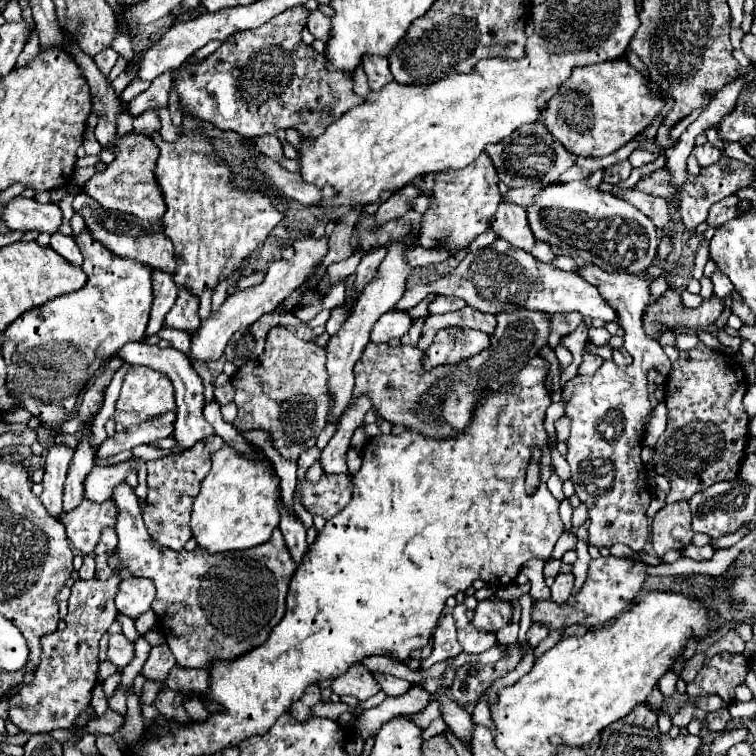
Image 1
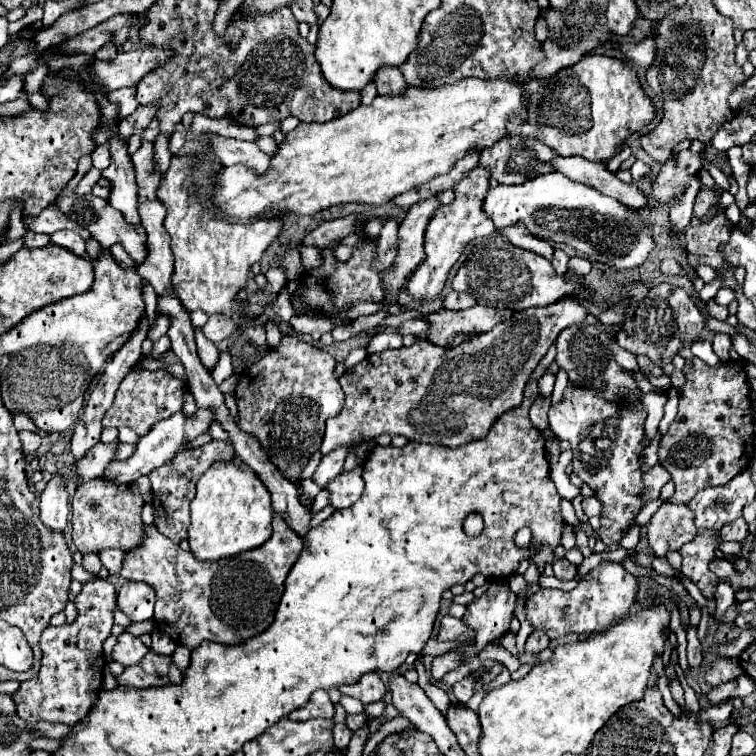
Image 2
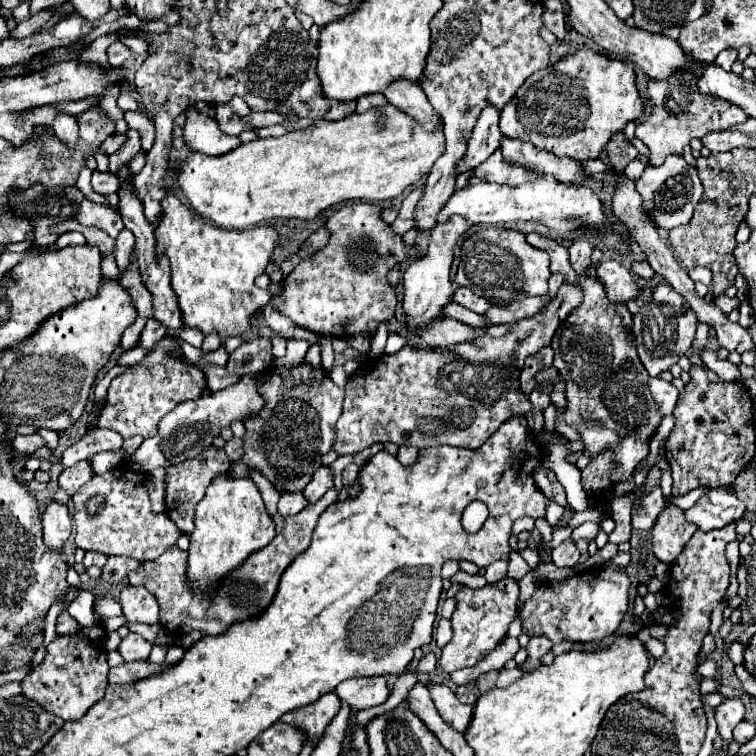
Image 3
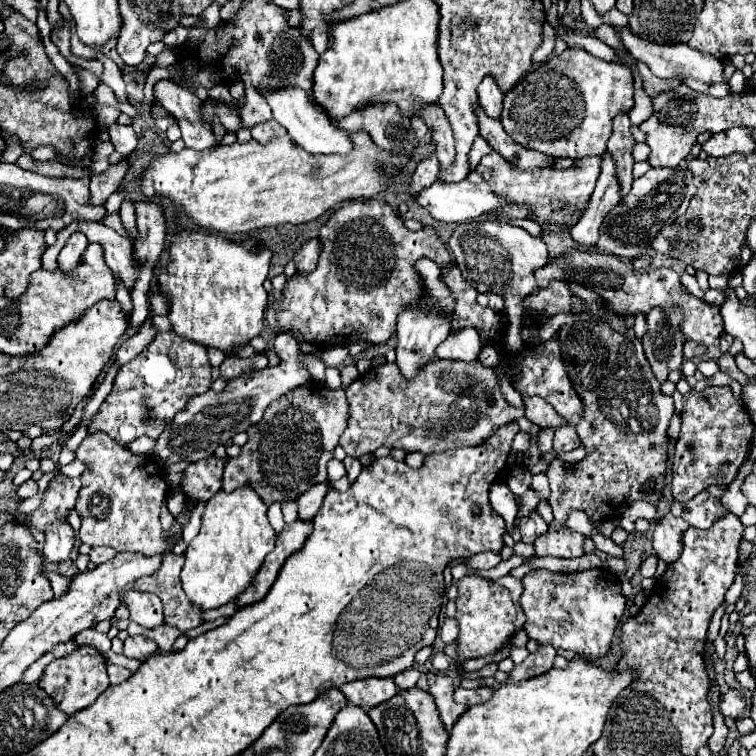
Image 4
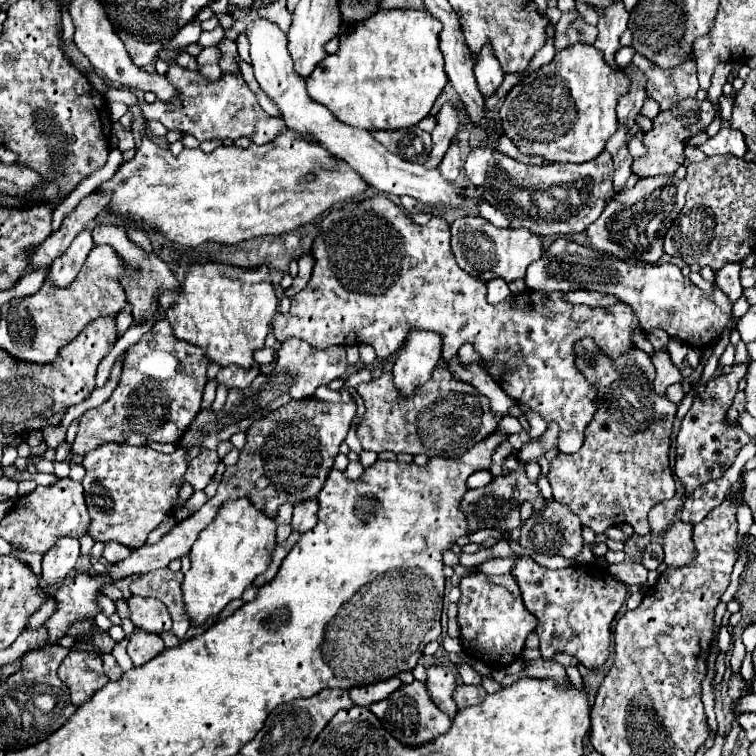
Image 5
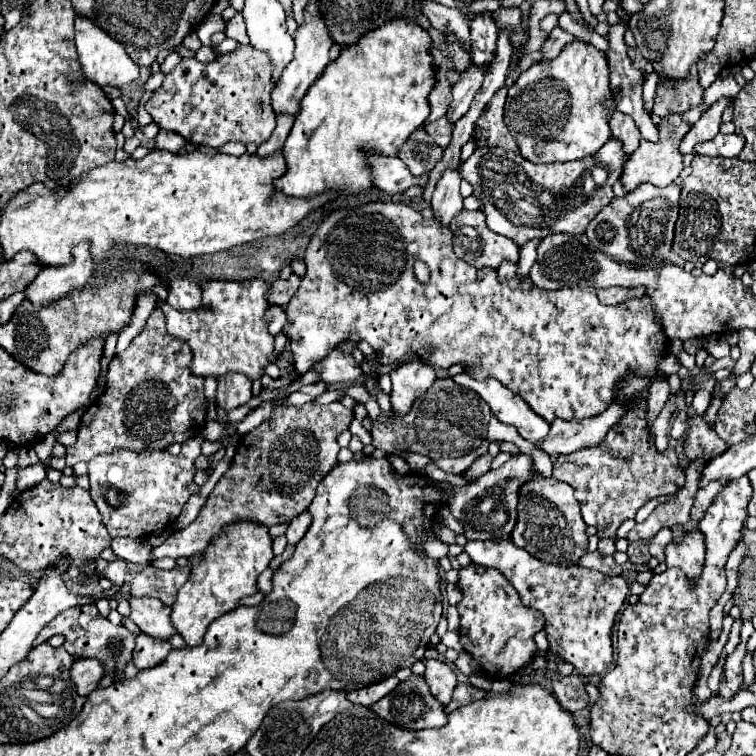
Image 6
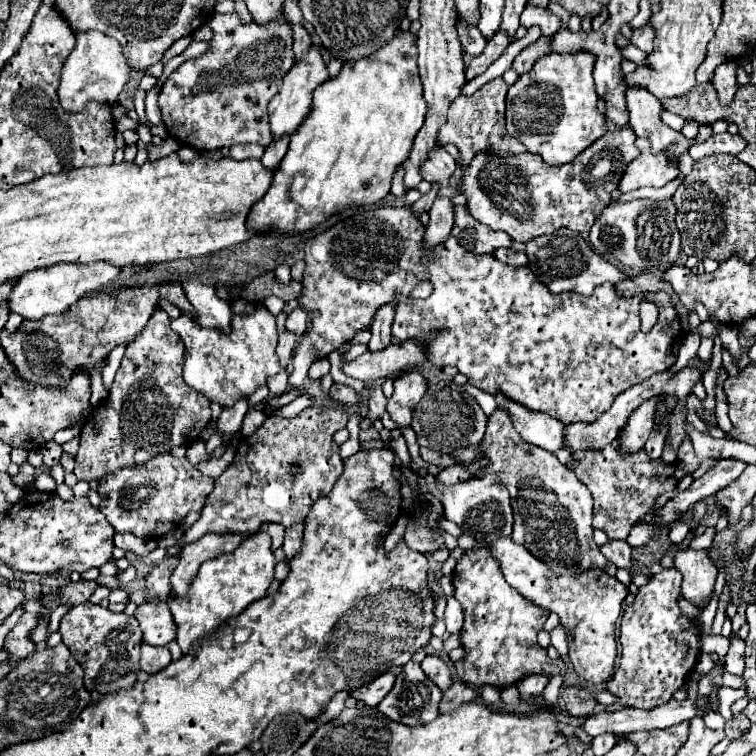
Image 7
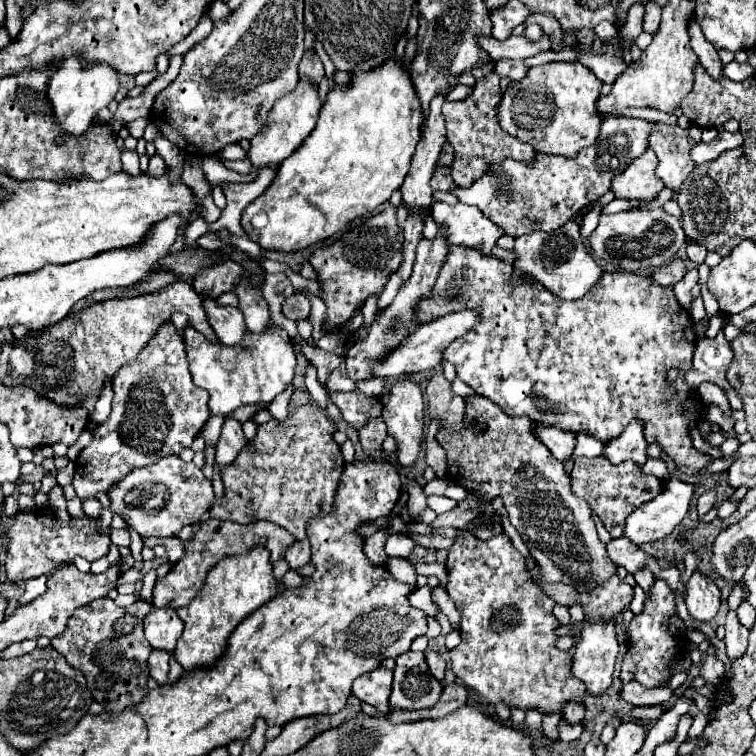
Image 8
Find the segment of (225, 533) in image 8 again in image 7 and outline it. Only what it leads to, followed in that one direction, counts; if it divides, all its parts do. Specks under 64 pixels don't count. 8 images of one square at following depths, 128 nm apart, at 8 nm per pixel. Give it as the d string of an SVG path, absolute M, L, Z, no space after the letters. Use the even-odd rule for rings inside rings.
M266 522L266 524L262 524L260 532L266 532L266 534L272 536L272 552L276 552L282 546L282 542L284 542L284 528L282 528L282 524ZM208 532L204 534L200 540L182 546L180 550L180 564L176 566L176 570L170 576L170 586L174 596L182 598L194 576L198 574L198 568L202 562L212 560L224 552L234 552L234 548L240 546L242 540L246 540L248 534L234 534L234 532L226 532L226 534L214 534Z

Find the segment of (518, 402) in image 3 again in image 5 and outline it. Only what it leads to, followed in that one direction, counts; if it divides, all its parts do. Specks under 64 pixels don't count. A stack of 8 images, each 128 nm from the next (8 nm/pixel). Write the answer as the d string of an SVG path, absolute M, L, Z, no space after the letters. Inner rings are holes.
M434 370L434 376L422 386L414 398L400 398L390 374L382 374L378 380L358 386L358 394L364 398L366 416L356 430L362 448L376 454L390 450L394 454L426 454L454 458L468 452L474 444L490 436L500 416L490 412L488 400L470 384L454 380L454 376L444 370Z

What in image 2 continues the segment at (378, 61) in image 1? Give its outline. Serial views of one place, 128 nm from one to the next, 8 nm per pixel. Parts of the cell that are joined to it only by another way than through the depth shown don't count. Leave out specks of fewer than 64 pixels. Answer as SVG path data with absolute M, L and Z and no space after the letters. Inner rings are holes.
M382 68L382 72L378 72L374 84L376 84L380 96L398 96L398 94L406 92L406 88L408 88L408 84L398 68Z

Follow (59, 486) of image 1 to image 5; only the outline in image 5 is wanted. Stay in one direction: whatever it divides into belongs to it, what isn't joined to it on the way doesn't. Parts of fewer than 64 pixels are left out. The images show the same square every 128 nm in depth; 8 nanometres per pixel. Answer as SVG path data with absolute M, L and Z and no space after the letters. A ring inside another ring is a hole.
M70 538L58 540L58 544L42 558L42 580L46 584L46 590L66 580L68 572L76 566L78 556L80 556L78 540Z

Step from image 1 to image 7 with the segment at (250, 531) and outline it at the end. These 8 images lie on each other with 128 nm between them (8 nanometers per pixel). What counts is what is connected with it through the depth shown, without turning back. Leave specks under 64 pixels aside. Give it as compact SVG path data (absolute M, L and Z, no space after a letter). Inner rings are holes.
M264 532L250 534L234 552L204 562L190 586L190 592L184 598L166 600L178 626L176 642L182 652L188 652L192 642L202 640L204 636L214 636L230 618L242 614L252 602L264 598L274 580L274 566L276 560L270 550L270 536Z

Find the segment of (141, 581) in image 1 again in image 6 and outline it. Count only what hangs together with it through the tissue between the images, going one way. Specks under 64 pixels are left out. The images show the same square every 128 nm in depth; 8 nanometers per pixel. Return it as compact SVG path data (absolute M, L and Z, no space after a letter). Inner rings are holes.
M132 598L130 610L130 618L140 628L140 632L156 640L170 640L176 634L170 624L170 608L158 598Z

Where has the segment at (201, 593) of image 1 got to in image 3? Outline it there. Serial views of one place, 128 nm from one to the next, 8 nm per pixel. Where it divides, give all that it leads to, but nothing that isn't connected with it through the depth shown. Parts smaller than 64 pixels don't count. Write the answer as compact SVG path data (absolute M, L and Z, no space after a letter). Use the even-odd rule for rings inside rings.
M330 488L314 508L304 508L298 516L274 516L276 522L276 538L270 542L270 546L262 548L262 552L256 552L226 580L226 588L218 592L218 596L190 596L186 592L186 552L176 548L170 548L170 552L164 552L158 560L142 564L138 572L130 572L128 580L132 586L144 586L150 594L156 596L160 606L160 626L166 630L180 630L182 634L188 634L192 630L200 630L206 636L222 634L232 622L246 620L252 616L258 616L274 598L278 582L286 566L308 548L312 532L316 528L318 516L326 510L328 504L338 500L338 490Z

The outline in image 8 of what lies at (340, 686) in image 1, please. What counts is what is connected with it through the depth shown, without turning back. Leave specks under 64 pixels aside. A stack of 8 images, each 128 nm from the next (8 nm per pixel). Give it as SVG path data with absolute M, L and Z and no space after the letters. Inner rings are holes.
M384 666L356 678L354 686L352 686L352 694L358 700L372 704L382 714L390 712L390 704L388 704L390 690L392 690L392 670L388 670Z

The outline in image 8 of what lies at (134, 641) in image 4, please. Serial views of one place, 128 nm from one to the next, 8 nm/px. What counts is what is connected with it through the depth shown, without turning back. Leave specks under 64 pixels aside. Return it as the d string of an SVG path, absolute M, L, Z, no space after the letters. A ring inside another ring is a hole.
M152 650L150 660L148 660L148 668L150 668L150 676L158 684L166 684L168 682L168 662L170 662L170 654L168 652Z

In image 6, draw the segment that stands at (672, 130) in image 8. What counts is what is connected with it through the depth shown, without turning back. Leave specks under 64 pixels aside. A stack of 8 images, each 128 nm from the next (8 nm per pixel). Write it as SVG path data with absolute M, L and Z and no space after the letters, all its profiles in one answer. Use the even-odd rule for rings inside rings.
M621 19L616 25L611 25L608 33L609 49L606 52L608 56L608 68L610 68L610 88L612 88L612 94L616 98L616 108L628 116L634 118L638 130L642 132L642 138L644 140L650 140L650 142L658 142L658 126L652 122L650 118L650 112L646 110L646 104L642 100L642 86L644 86L644 74L632 66L630 58L627 54L627 46L624 41L625 30L627 22Z

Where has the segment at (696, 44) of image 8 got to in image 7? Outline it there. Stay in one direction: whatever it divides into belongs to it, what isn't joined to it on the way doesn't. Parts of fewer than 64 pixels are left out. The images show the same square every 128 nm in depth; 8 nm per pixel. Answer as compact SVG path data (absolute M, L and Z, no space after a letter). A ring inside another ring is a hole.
M724 62L720 66L716 66L716 72L712 76L712 84L718 92L718 98L722 100L722 104L728 104L736 92L736 74L734 74L736 66L732 62Z

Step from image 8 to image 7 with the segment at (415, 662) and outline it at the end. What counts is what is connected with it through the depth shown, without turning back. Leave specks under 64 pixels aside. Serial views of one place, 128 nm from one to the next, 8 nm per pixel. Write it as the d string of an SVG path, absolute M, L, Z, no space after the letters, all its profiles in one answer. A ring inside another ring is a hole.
M410 660L402 668L402 674L396 676L396 684L386 700L378 704L378 710L390 720L418 726L432 722L438 716L440 700L442 690L424 674L418 662Z

